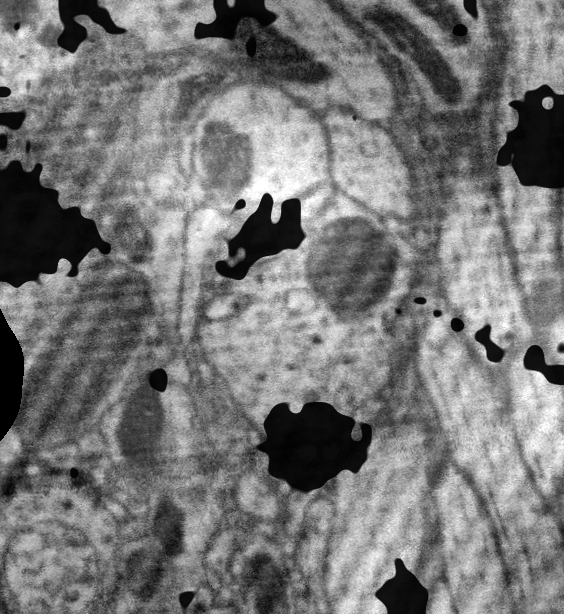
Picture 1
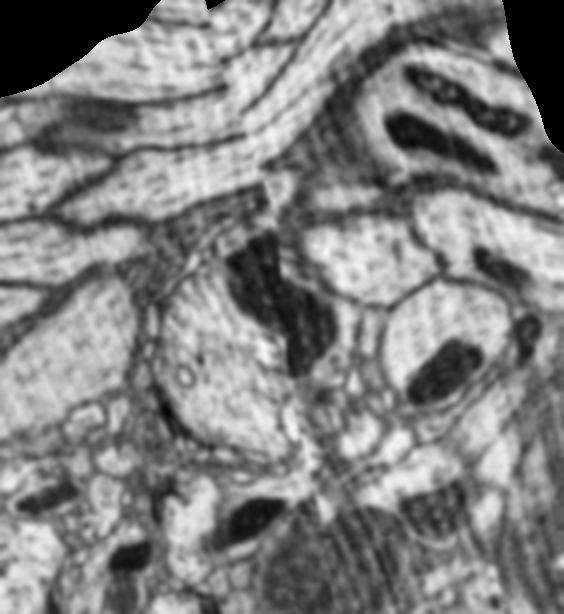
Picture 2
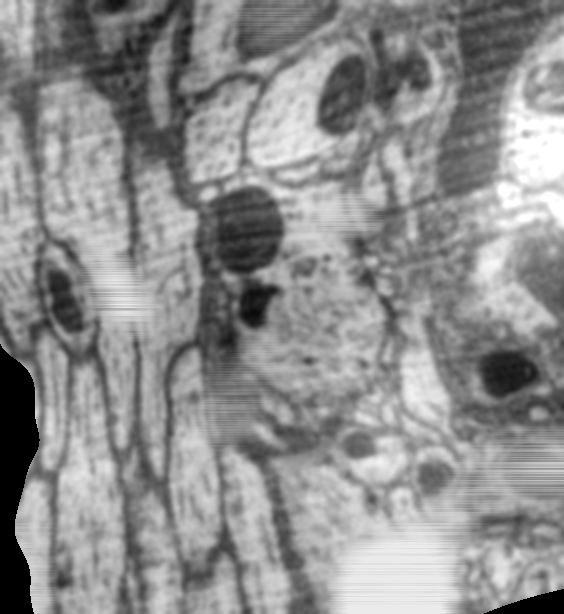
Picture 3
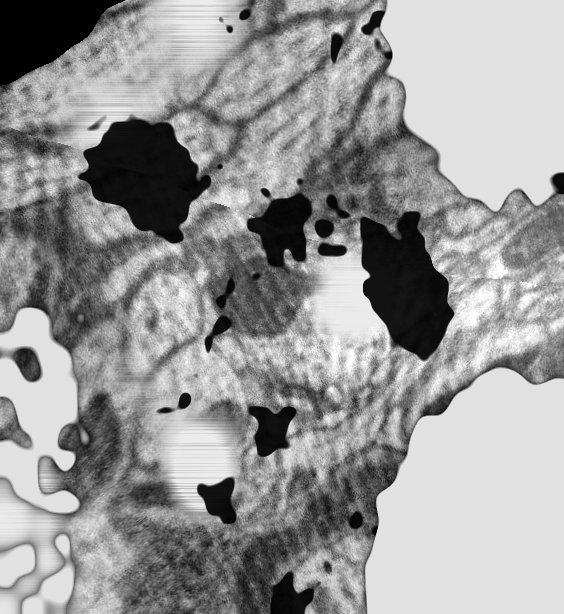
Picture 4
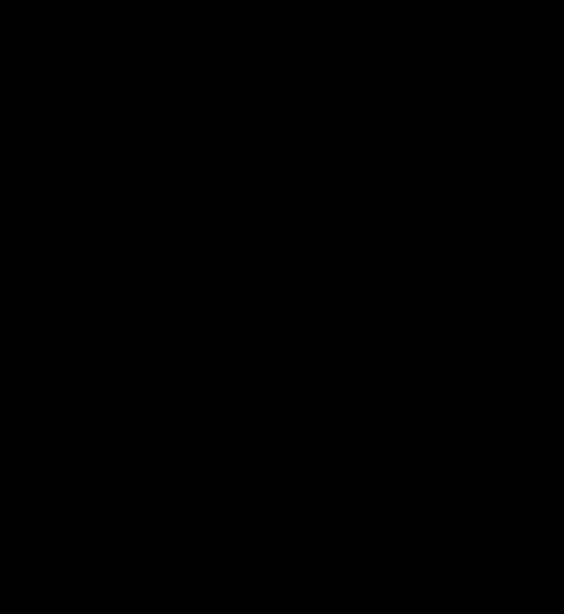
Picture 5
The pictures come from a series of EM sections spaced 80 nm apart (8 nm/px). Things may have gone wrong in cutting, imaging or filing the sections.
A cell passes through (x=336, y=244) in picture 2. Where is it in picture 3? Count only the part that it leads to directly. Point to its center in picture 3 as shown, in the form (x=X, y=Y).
(x=212, y=153)

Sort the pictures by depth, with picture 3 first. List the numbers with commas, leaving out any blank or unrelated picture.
3, 4, 1, 2

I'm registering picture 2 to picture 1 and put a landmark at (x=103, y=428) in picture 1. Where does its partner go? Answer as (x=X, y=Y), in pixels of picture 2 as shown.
(x=236, y=567)

